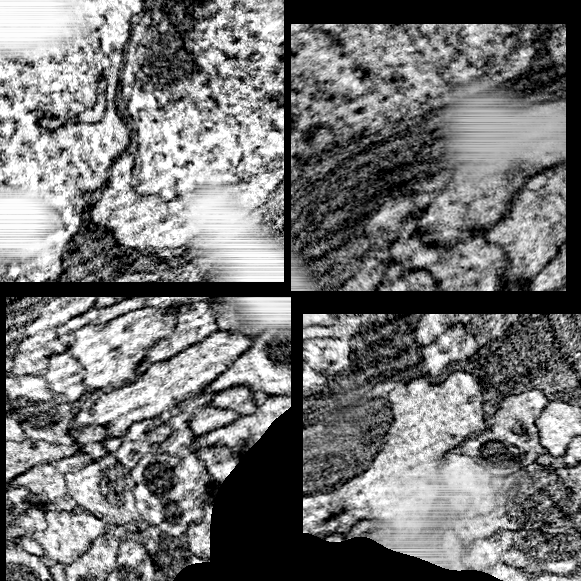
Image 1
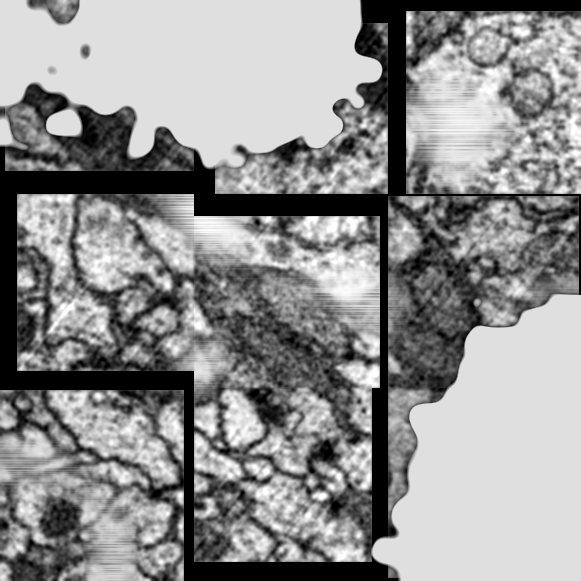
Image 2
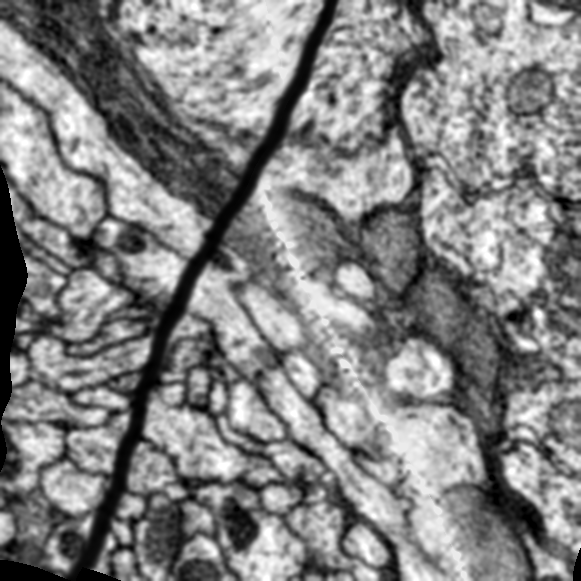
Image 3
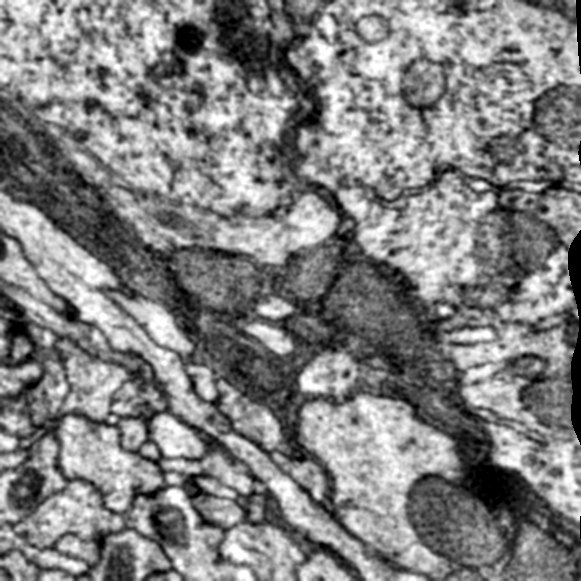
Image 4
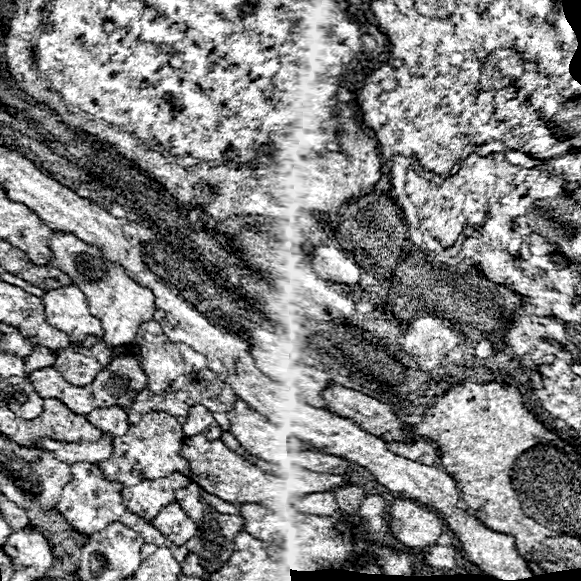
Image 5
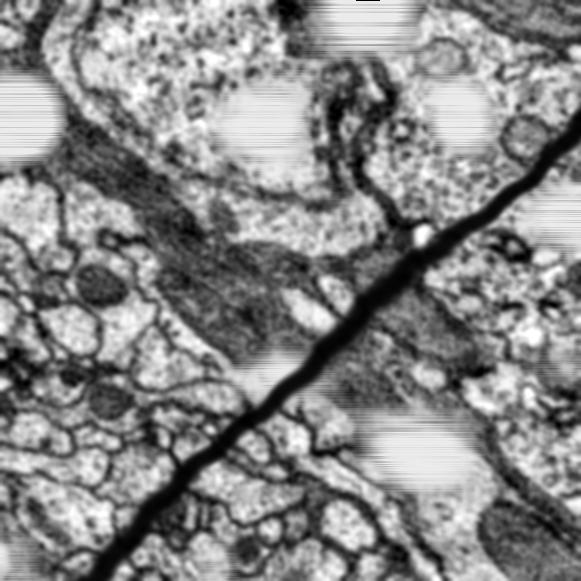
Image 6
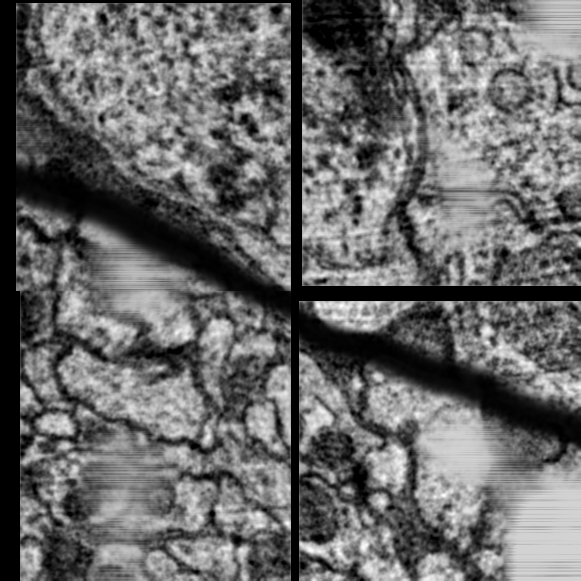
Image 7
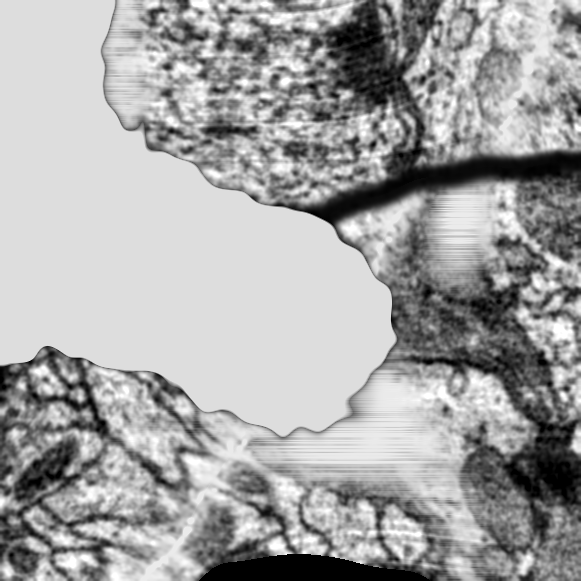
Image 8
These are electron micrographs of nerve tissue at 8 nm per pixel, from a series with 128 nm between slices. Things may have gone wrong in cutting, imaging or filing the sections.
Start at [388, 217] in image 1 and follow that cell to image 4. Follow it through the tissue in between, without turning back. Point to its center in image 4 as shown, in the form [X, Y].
[155, 320]

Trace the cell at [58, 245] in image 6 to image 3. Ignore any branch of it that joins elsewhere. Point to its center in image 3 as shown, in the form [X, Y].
[25, 140]

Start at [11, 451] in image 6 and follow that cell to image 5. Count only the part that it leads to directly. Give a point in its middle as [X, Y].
[69, 453]

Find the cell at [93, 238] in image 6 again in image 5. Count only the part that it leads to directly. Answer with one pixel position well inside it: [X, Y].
[112, 296]

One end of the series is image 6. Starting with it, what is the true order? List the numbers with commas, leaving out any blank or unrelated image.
6, 5, 3, 4, 8, 2, 7, 1

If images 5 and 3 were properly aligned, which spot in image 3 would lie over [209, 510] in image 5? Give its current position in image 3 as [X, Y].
[168, 490]

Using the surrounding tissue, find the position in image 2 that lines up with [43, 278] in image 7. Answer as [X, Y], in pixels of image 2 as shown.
[42, 301]

